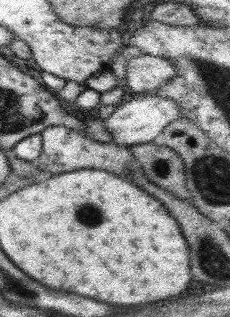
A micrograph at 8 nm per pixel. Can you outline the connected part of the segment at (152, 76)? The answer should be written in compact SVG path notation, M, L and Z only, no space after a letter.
M140 55L128 59L123 83L133 92L152 92L175 77L175 66L167 58Z

